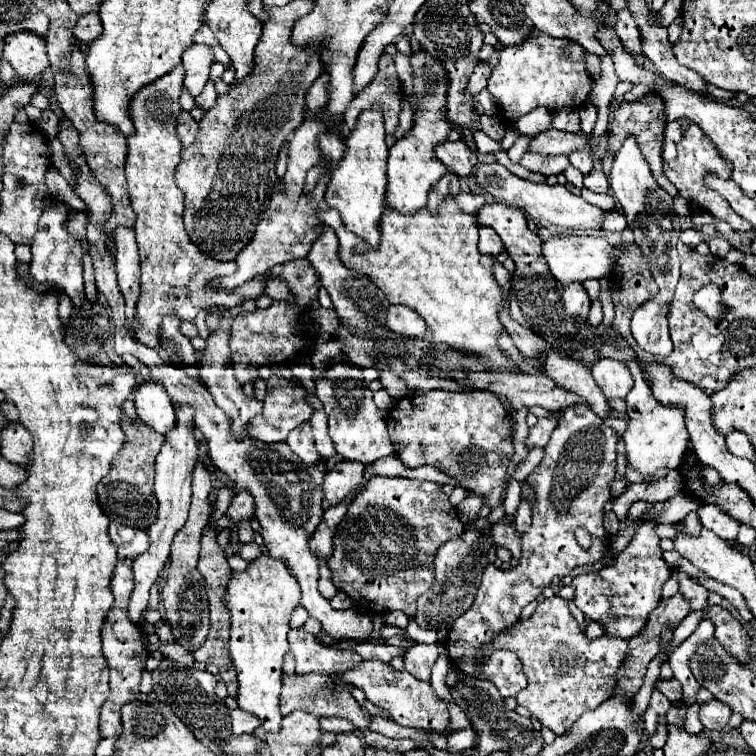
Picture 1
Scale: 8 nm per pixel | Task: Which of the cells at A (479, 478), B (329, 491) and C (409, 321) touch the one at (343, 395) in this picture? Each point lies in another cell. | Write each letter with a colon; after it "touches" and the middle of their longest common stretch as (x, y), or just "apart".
A: touches (388, 433)
B: touches (354, 460)
C: apart

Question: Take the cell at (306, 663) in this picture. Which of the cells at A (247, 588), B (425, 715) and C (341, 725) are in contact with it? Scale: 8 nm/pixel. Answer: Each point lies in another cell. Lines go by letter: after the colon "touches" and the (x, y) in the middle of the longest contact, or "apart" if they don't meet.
A: touches (288, 640)
B: touches (349, 669)
C: apart

